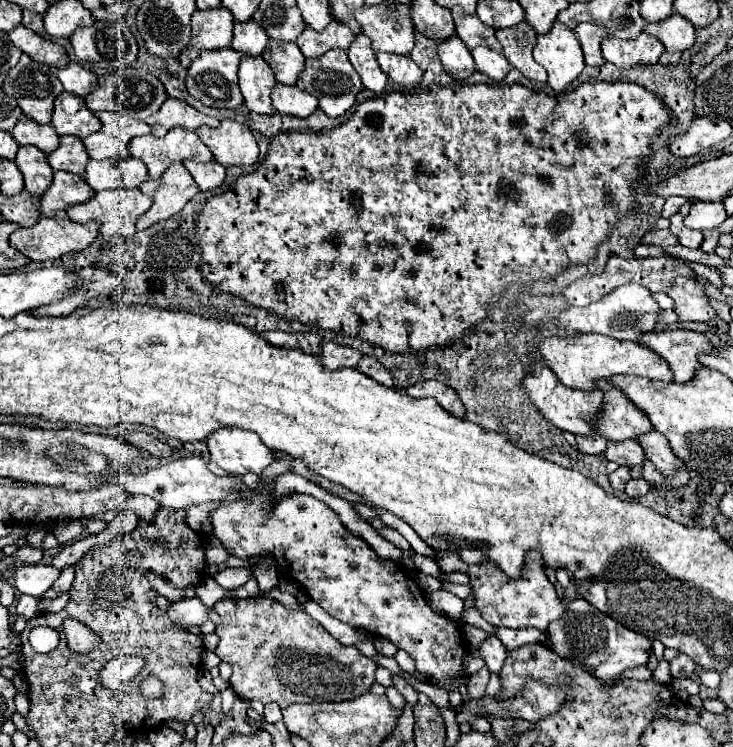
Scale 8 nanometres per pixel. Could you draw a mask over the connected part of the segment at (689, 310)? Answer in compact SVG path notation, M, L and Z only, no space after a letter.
M675 280L675 286L667 294L675 300L675 312L679 314L679 318L683 322L707 322L707 320L713 320L717 316L715 308L711 306L711 298L705 294L705 286L699 284L699 282Z

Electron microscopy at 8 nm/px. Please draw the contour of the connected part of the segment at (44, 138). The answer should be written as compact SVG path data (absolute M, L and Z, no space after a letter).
M21 116L19 124L11 130L11 136L17 140L21 146L37 146L45 154L53 152L59 146L59 136L49 124L35 124L31 118Z

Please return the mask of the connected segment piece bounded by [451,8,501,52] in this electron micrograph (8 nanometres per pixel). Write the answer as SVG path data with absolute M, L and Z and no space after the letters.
M461 8L451 10L453 20L455 20L455 34L463 40L463 44L473 50L477 46L487 46L495 52L501 52L501 44L495 38L495 30L487 24L483 24L477 16L467 16L463 14Z

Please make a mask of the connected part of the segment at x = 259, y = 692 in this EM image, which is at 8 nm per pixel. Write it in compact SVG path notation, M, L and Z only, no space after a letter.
M249 598L249 600L219 600L215 604L215 612L221 618L215 634L219 636L219 644L215 654L221 660L227 660L233 668L231 688L243 700L261 700L263 704L277 702L281 708L287 708L295 702L343 702L363 696L373 686L373 676L377 664L363 656L355 646L345 646L335 640L317 620L313 620L307 612L291 612L285 610L273 598Z

